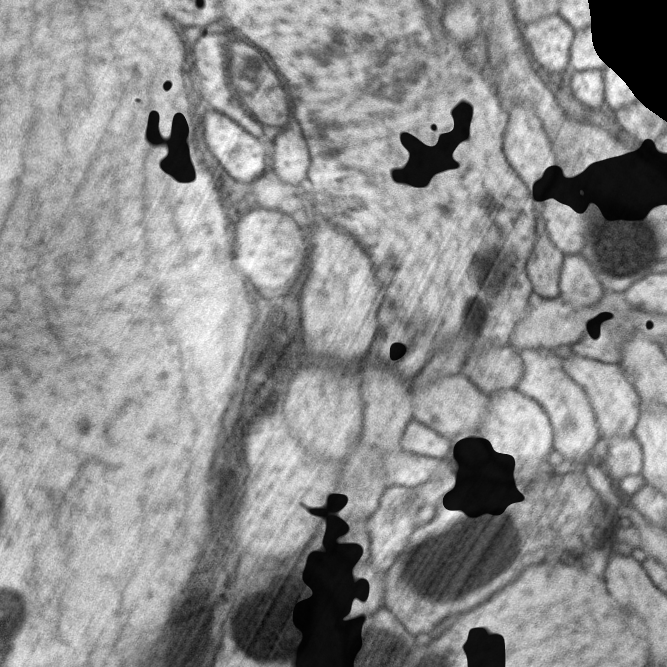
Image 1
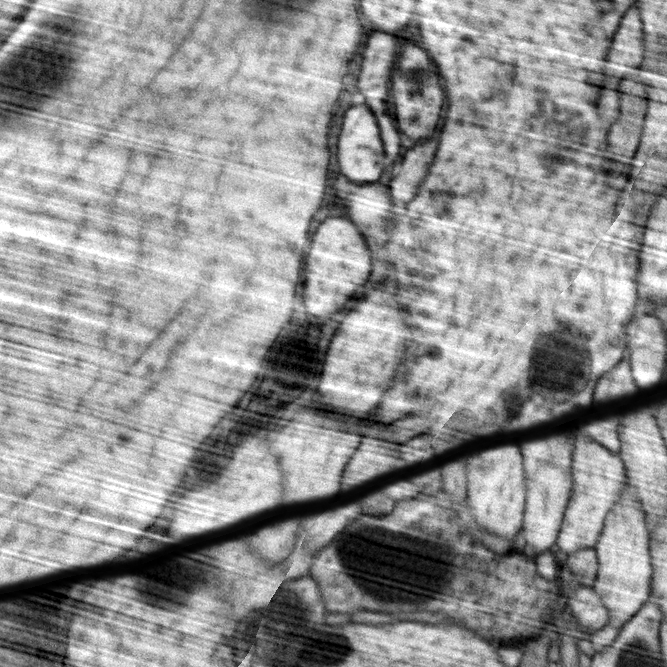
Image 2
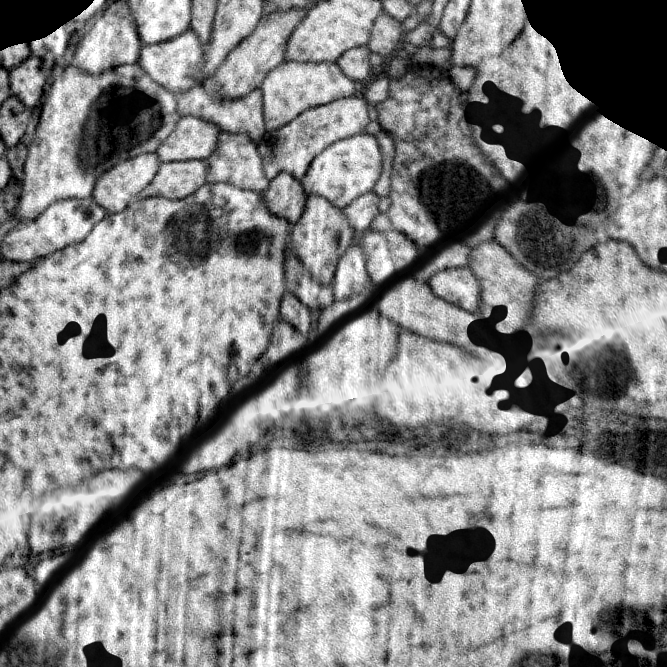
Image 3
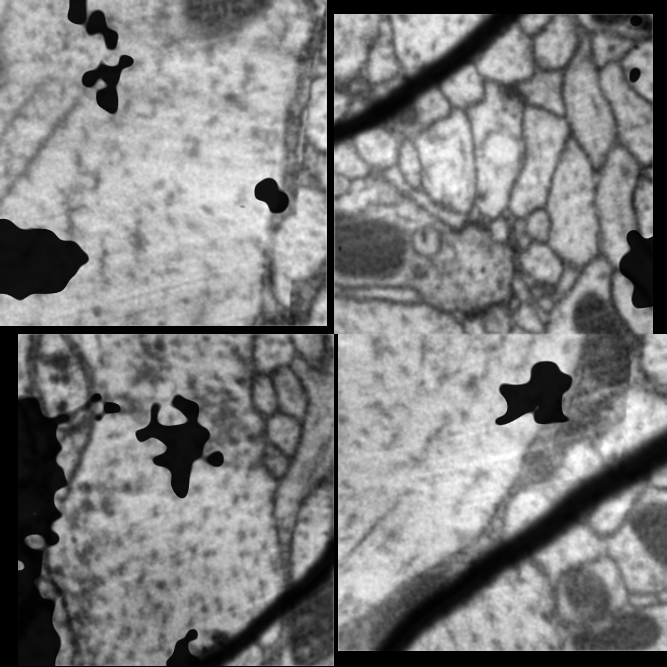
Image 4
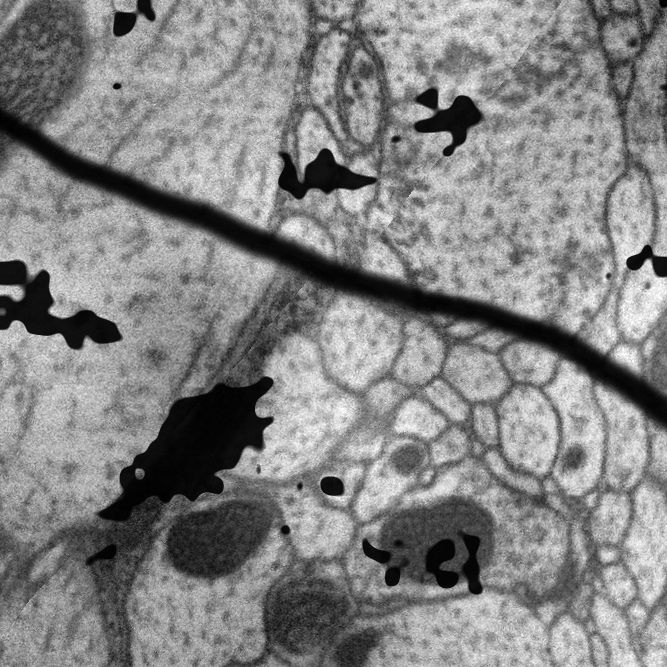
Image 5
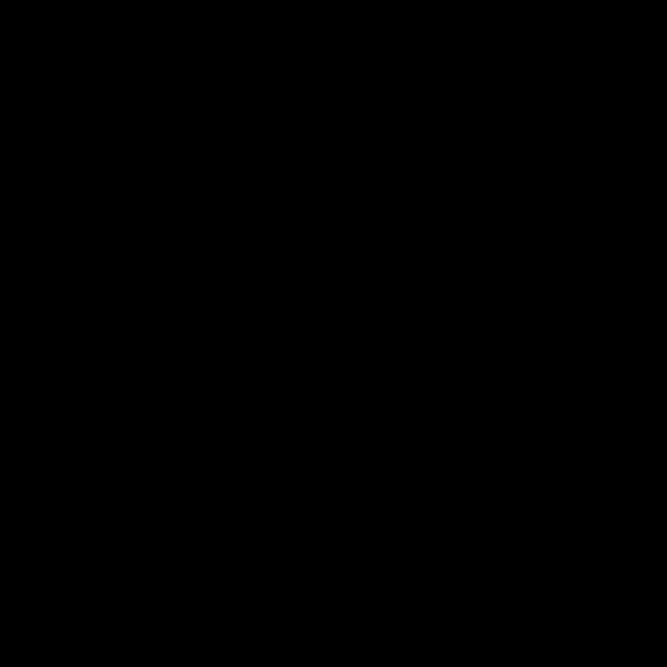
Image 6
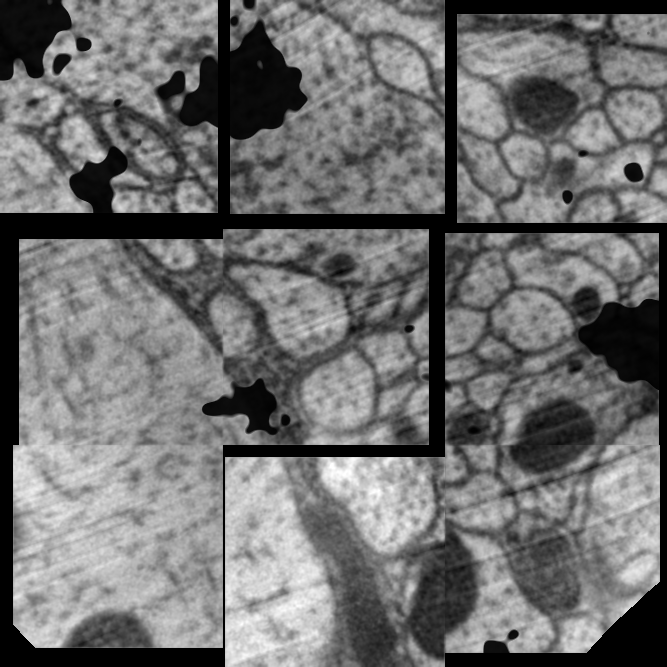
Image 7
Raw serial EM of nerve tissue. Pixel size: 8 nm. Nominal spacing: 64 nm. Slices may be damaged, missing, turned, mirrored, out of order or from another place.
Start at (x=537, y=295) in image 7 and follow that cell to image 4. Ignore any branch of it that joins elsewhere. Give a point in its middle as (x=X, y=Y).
(x=447, y=152)

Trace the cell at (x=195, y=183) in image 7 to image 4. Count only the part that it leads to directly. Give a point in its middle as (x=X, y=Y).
(x=69, y=452)

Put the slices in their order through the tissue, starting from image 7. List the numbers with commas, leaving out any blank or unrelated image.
7, 5, 1, 3, 2, 4

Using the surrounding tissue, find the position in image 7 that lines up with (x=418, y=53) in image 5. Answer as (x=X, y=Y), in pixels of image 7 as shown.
(x=150, y=79)

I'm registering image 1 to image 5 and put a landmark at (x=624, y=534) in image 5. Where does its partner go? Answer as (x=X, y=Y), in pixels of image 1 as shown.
(x=641, y=462)

